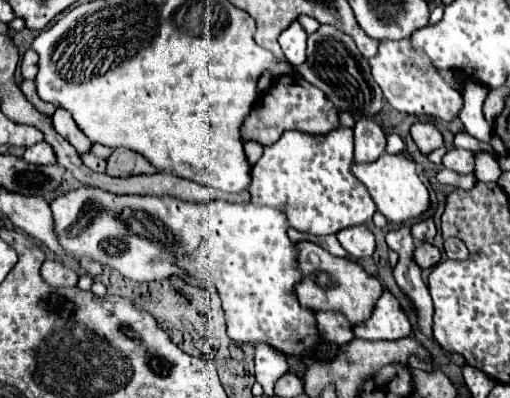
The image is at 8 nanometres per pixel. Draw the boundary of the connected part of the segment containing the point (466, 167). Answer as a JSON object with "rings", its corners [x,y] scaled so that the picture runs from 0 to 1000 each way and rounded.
{"rings":[[[888,374],[888,379],[873,384],[869,420],[884,425],[884,430],[892,430],[900,440],[924,440],[927,420],[931,420],[931,389],[927,389],[927,379]]]}

